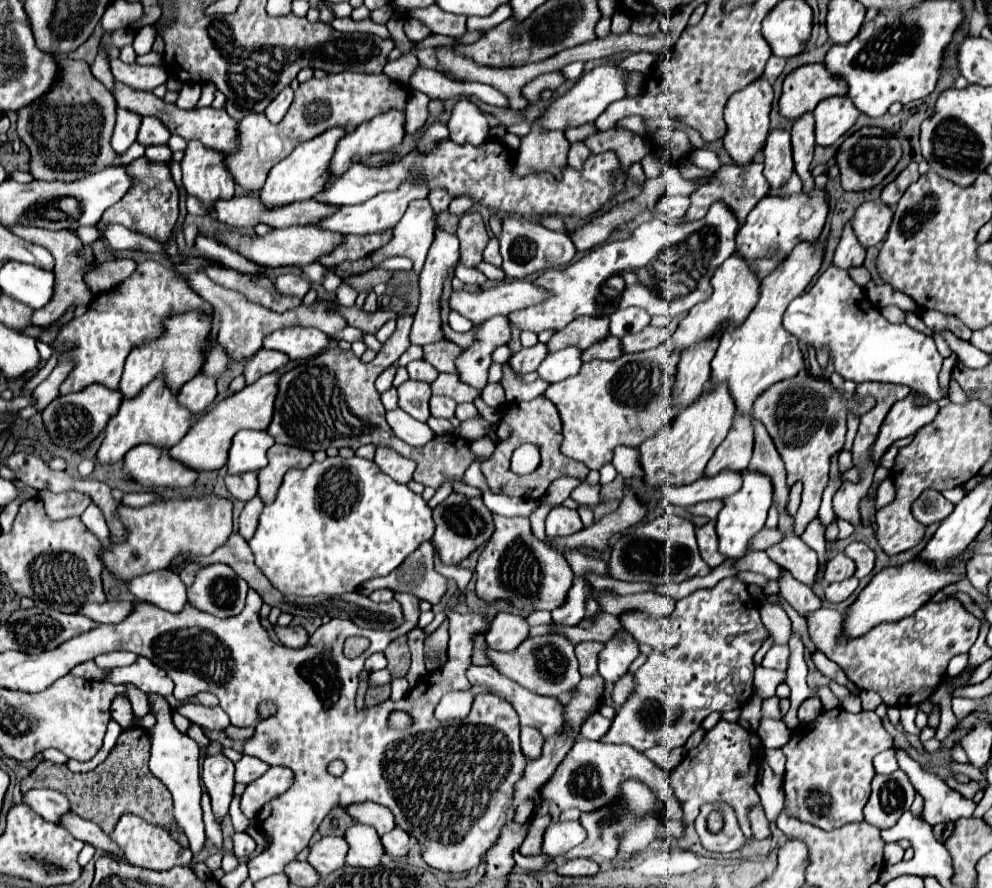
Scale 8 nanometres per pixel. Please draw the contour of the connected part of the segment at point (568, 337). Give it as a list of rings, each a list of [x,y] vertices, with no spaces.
[[[577,318],[563,330],[555,332],[553,338],[547,342],[549,354],[565,348],[565,346],[577,346],[579,350],[589,348],[593,342],[599,342],[601,338],[609,336],[609,318]]]

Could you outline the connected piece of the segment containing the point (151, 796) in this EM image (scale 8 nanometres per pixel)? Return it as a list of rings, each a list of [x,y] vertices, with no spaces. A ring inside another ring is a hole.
[[[135,726],[131,730],[121,732],[115,748],[107,756],[103,764],[99,764],[95,770],[87,774],[75,774],[67,766],[53,764],[49,760],[43,760],[27,778],[21,780],[21,792],[29,792],[33,788],[51,788],[63,792],[71,800],[71,810],[85,818],[93,820],[101,826],[105,834],[111,834],[113,826],[117,824],[117,818],[121,814],[137,814],[145,818],[149,824],[163,826],[169,830],[169,834],[185,848],[189,848],[189,840],[185,838],[183,830],[177,826],[173,818],[173,800],[165,784],[161,784],[151,772],[149,772],[149,732]]]

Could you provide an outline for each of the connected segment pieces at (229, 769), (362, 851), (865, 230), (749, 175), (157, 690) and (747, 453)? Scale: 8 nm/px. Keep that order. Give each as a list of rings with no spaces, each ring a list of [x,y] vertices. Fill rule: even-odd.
[[[223,754],[207,756],[203,760],[203,772],[201,782],[211,796],[213,812],[217,816],[217,822],[221,822],[223,816],[229,812],[231,794],[233,794],[233,762],[227,760]]]
[[[353,824],[343,832],[343,838],[349,846],[345,864],[361,866],[361,868],[373,868],[379,864],[383,856],[383,848],[379,842],[379,834],[371,826]]]
[[[865,202],[857,208],[853,216],[853,232],[861,246],[869,248],[879,244],[891,226],[893,220],[893,210],[881,202]]]
[[[753,162],[753,164],[747,164],[747,166],[735,166],[735,164],[719,166],[719,170],[715,172],[713,182],[709,182],[705,186],[699,186],[691,194],[691,206],[689,206],[687,214],[685,214],[685,220],[699,220],[699,218],[703,218],[707,214],[707,210],[709,210],[709,206],[713,202],[725,202],[725,206],[729,206],[733,210],[733,214],[737,214],[739,226],[743,226],[747,214],[767,194],[769,194],[769,184],[767,184],[767,180],[763,176],[763,164],[761,162]]]
[[[137,658],[131,666],[109,670],[107,680],[113,684],[133,684],[145,694],[173,694],[171,678],[165,674],[165,670],[153,666],[153,662],[149,662],[147,658]]]
[[[737,414],[729,436],[719,444],[709,466],[705,468],[703,476],[717,476],[719,470],[733,470],[741,472],[749,466],[753,452],[753,426],[749,414]]]

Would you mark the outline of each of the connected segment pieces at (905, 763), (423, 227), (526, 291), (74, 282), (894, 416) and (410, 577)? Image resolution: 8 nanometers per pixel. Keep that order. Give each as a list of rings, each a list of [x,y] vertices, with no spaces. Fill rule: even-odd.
[[[897,748],[897,762],[899,770],[903,770],[913,788],[923,796],[923,814],[925,822],[939,824],[939,822],[955,822],[957,818],[971,818],[975,812],[975,802],[963,798],[959,792],[951,790],[939,776],[921,770],[921,766],[907,756],[905,750]]]
[[[413,200],[403,214],[401,222],[393,230],[393,238],[387,246],[379,248],[371,260],[373,264],[381,264],[391,256],[407,256],[413,260],[415,274],[421,272],[429,246],[435,236],[435,218],[433,208],[427,200]]]
[[[515,280],[483,288],[481,292],[473,294],[467,290],[453,290],[449,308],[459,312],[473,324],[481,324],[493,316],[507,316],[509,312],[539,304],[545,298],[547,292],[537,288],[531,280]]]
[[[11,226],[11,232],[17,234],[19,238],[23,238],[23,240],[45,246],[55,258],[55,268],[53,268],[53,272],[55,272],[55,294],[53,294],[53,300],[47,306],[43,306],[41,310],[35,310],[31,314],[33,326],[49,326],[55,320],[59,320],[69,306],[87,306],[89,304],[93,294],[87,290],[87,286],[83,282],[83,278],[85,278],[83,266],[87,266],[87,262],[77,256],[77,252],[81,248],[81,240],[71,230],[53,232],[53,230],[45,230],[45,228],[33,228],[33,226],[31,228],[29,226]]]
[[[907,396],[905,400],[899,400],[889,410],[889,414],[887,414],[879,434],[877,434],[877,440],[875,440],[873,450],[871,450],[871,462],[875,466],[879,466],[883,454],[889,450],[889,446],[895,440],[915,434],[919,428],[933,422],[937,412],[939,412],[939,408],[937,408],[935,402],[931,402],[927,406],[915,406],[913,396]]]
[[[423,542],[397,570],[383,578],[371,578],[359,586],[359,594],[369,596],[373,590],[389,588],[393,592],[409,592],[431,604],[439,604],[447,592],[447,578],[433,568],[435,550],[431,542]]]

